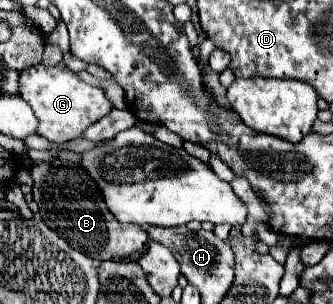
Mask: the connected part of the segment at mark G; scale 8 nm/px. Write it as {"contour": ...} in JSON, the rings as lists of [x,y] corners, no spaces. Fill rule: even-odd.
{"contour":[[[39,63],[23,69],[19,73],[19,89],[19,97],[33,109],[35,117],[39,119],[37,135],[57,145],[77,139],[89,125],[99,121],[113,109],[111,101],[99,87],[87,85],[77,77],[77,73],[67,69],[65,63],[57,63],[53,67],[45,67]]]}

